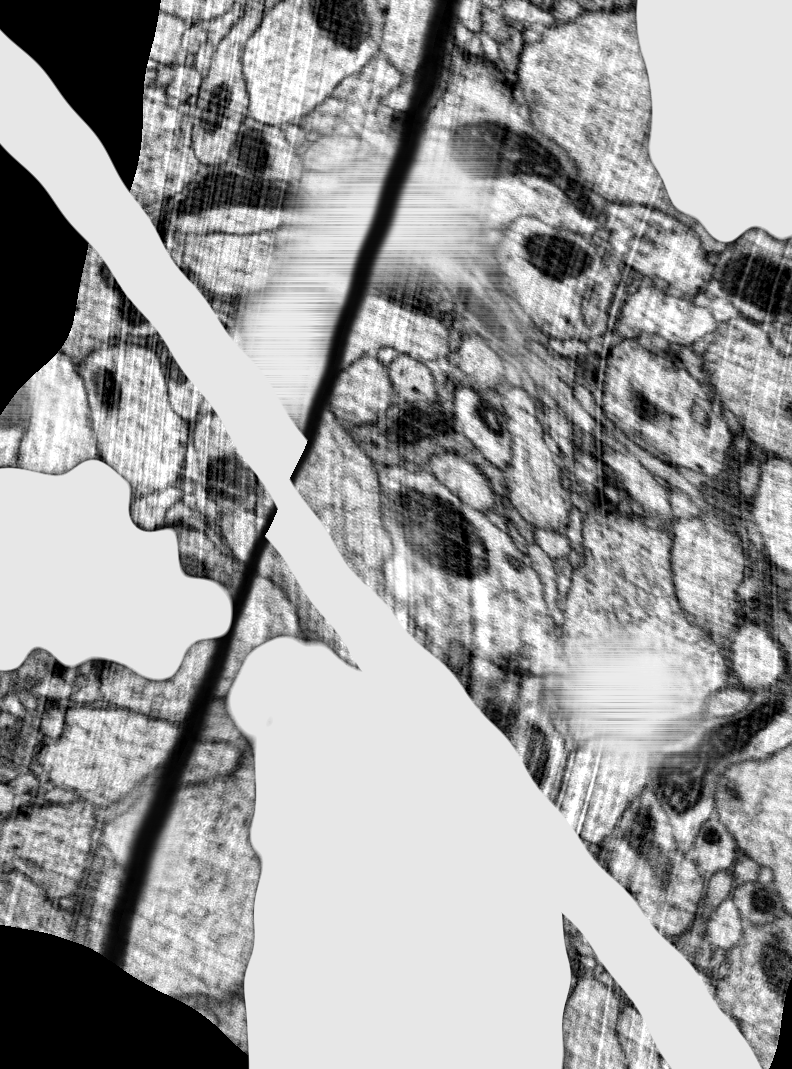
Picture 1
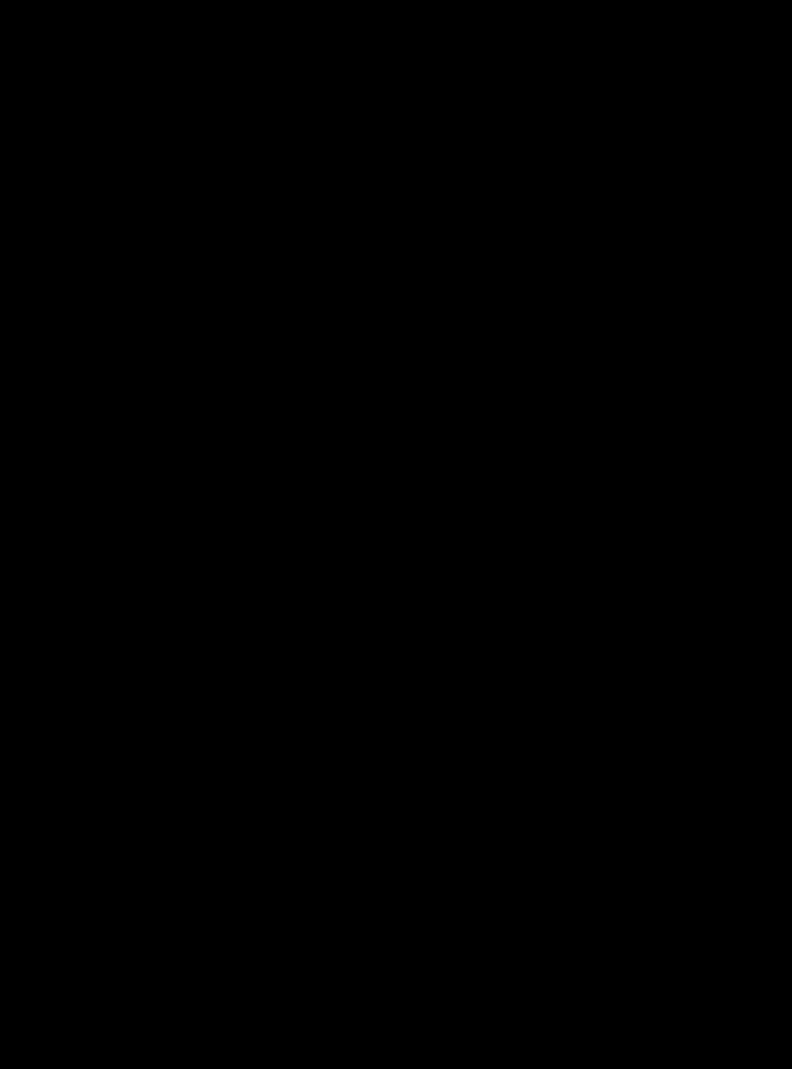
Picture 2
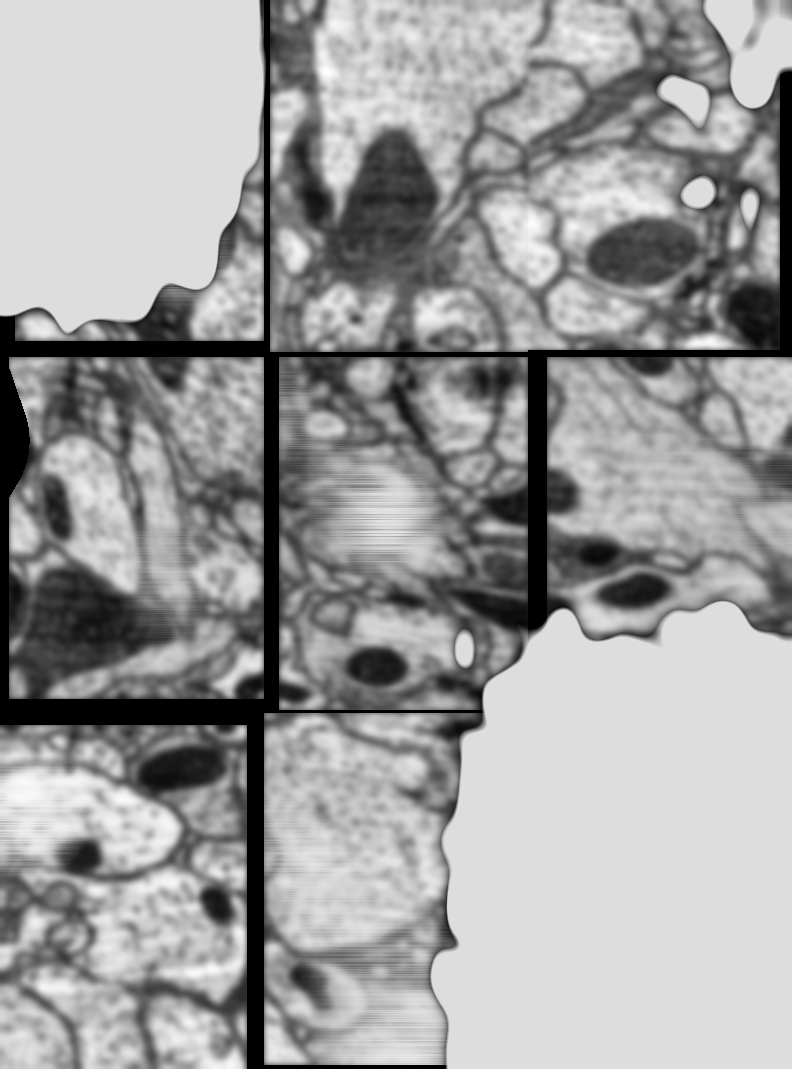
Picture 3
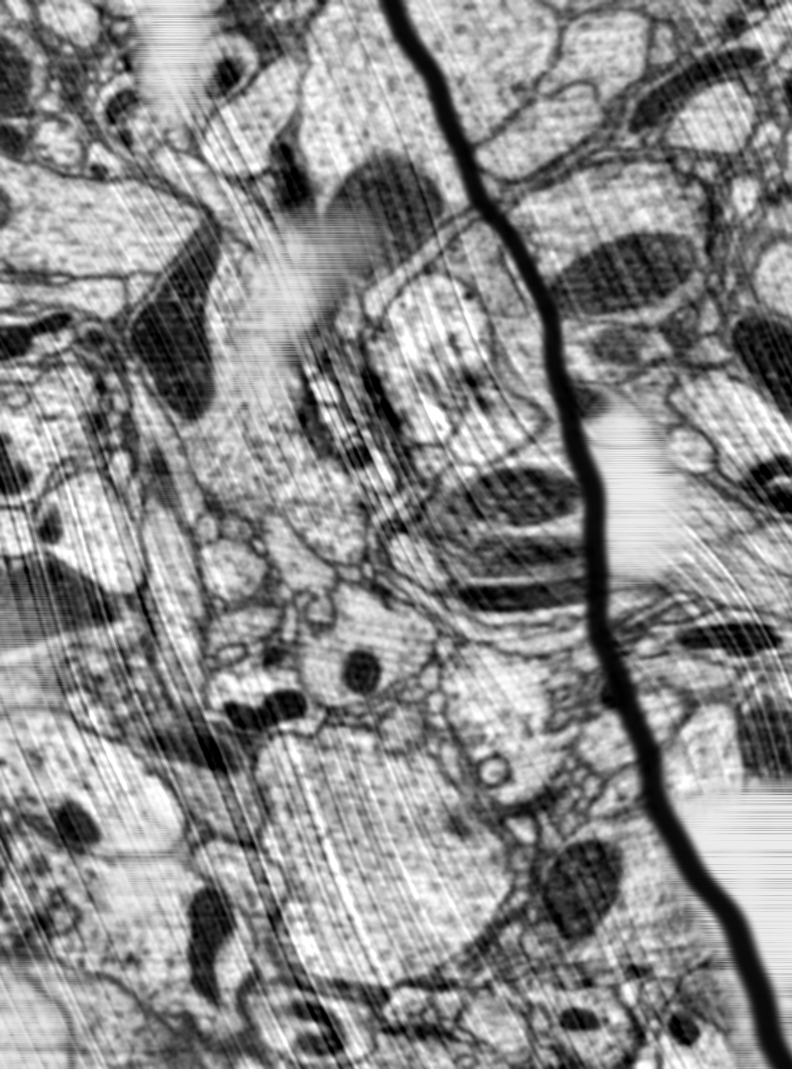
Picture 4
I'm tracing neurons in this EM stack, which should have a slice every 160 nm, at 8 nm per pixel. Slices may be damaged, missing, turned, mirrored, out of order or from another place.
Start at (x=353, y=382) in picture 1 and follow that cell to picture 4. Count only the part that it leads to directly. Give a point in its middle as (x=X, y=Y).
(x=499, y=423)

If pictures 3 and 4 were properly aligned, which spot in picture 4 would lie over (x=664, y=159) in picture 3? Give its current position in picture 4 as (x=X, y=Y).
(x=653, y=158)

